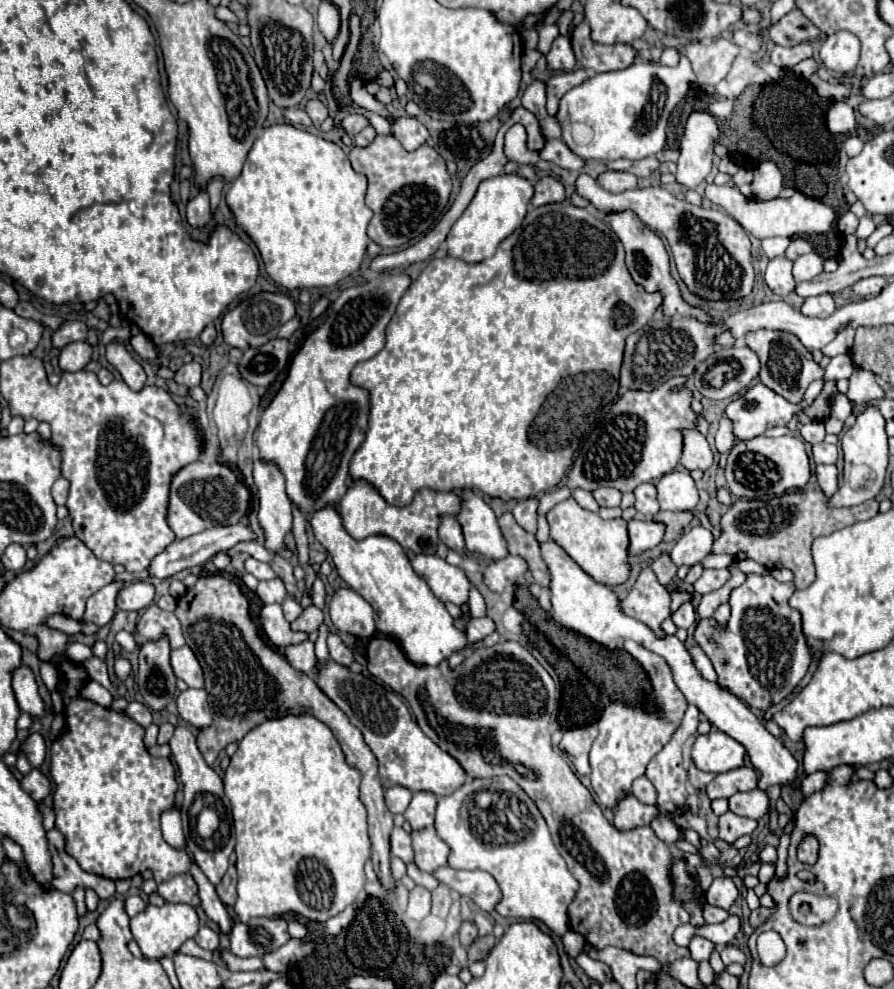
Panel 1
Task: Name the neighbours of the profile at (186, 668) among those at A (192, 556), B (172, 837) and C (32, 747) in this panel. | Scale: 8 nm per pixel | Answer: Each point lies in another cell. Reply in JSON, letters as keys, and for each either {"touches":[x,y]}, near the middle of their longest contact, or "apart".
{"A":"apart","B":"apart","C":"apart"}

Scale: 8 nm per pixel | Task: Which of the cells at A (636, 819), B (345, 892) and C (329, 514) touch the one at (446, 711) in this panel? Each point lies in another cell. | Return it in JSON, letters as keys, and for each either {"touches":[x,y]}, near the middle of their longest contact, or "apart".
{"A":{"touches":[630,828]},"B":"apart","C":{"touches":[406,655]}}

